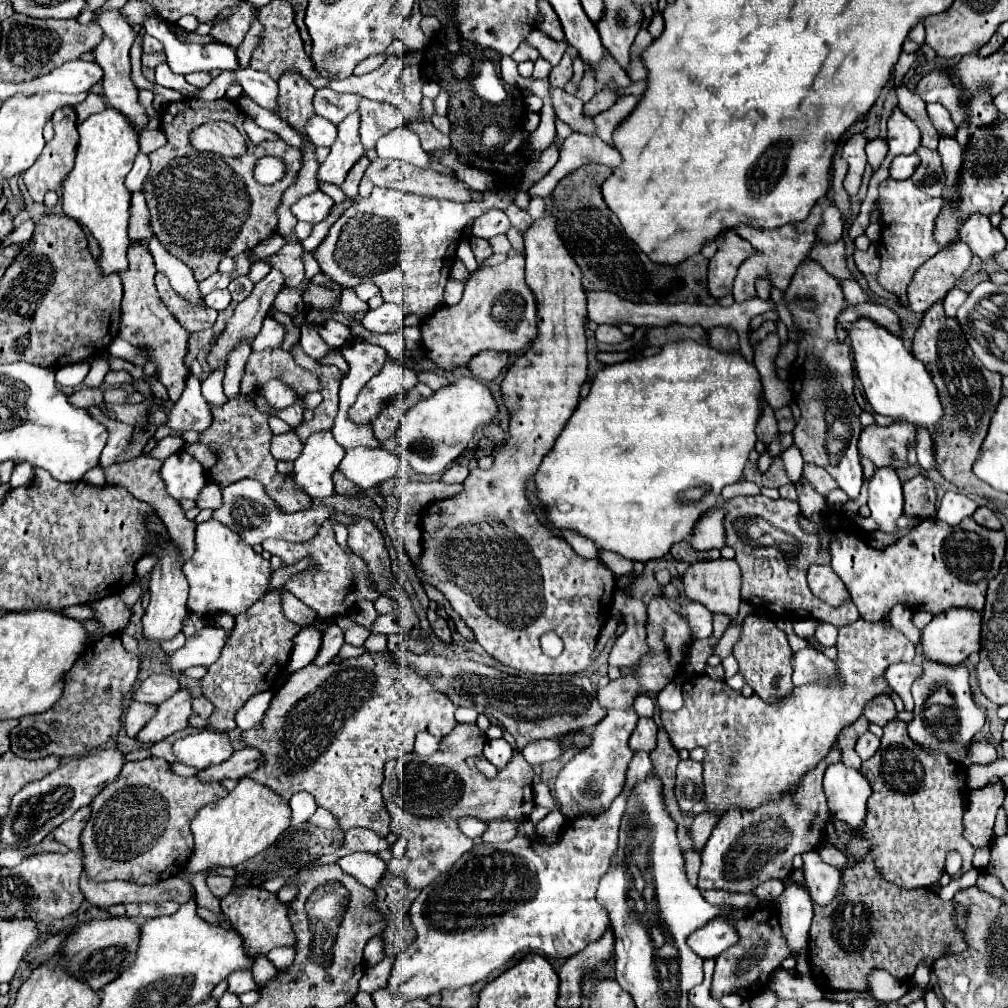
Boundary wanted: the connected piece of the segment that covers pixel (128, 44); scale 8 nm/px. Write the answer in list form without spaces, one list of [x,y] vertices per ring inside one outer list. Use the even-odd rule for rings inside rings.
[[[102,10],[96,16],[94,24],[98,24],[102,28],[102,32],[104,32],[102,42],[92,52],[94,54],[94,60],[104,70],[104,78],[102,78],[104,96],[106,96],[106,100],[108,100],[108,104],[112,108],[116,108],[124,116],[128,116],[128,120],[130,120],[132,126],[136,126],[138,130],[142,130],[144,124],[146,124],[146,114],[144,114],[144,108],[138,102],[138,88],[130,80],[130,48],[132,48],[134,38],[136,38],[134,36],[134,30],[128,24],[128,20],[124,20],[124,16],[120,16],[120,10]]]

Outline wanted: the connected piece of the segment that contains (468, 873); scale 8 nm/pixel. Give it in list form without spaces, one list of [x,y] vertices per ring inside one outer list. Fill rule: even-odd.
[[[634,752],[626,772],[626,786],[612,802],[608,812],[598,818],[582,816],[568,824],[564,836],[554,844],[542,844],[532,838],[512,838],[502,844],[476,844],[450,870],[430,882],[412,902],[412,924],[416,940],[396,956],[388,986],[402,1000],[426,998],[444,988],[456,990],[484,980],[490,972],[502,968],[518,952],[532,950],[550,958],[570,958],[598,940],[608,928],[608,914],[596,902],[596,888],[604,872],[608,872],[616,854],[620,820],[626,812],[628,796],[638,782],[644,782],[652,772],[648,752]]]

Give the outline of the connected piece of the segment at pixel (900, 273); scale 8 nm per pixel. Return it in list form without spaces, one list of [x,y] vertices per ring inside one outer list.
[[[884,180],[878,186],[878,204],[882,210],[882,232],[878,238],[878,256],[882,264],[876,274],[876,280],[882,288],[894,292],[904,304],[906,286],[910,284],[914,272],[938,252],[938,244],[934,240],[934,224],[944,200],[926,196],[912,184],[912,180]]]

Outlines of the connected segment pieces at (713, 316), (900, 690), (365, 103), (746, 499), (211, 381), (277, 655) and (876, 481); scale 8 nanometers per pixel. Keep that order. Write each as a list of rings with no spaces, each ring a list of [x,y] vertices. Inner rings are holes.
[[[588,292],[588,318],[596,324],[610,324],[610,326],[620,326],[620,324],[632,324],[636,328],[640,326],[668,326],[668,324],[686,324],[694,326],[700,324],[702,328],[714,328],[714,326],[732,326],[739,335],[740,352],[750,362],[754,361],[754,352],[748,340],[748,326],[750,320],[758,314],[764,314],[768,310],[776,310],[774,300],[762,300],[754,296],[752,300],[732,304],[732,306],[702,306],[702,304],[634,304],[628,300],[622,300],[620,296],[612,292]]]
[[[892,664],[886,670],[888,686],[900,696],[907,712],[914,710],[914,700],[909,699],[910,686],[920,676],[922,676],[922,664]]]
[[[362,100],[360,108],[358,108],[360,116],[362,116],[362,126],[360,126],[360,138],[364,148],[374,150],[376,142],[380,136],[392,132],[394,128],[404,124],[404,116],[402,112],[392,106],[392,104],[384,104],[384,102],[374,102],[374,100]]]
[[[762,494],[740,496],[724,502],[726,510],[726,544],[736,550],[736,562],[742,570],[742,600],[758,606],[762,612],[772,612],[778,618],[800,620],[818,618],[828,624],[850,624],[860,618],[852,598],[832,608],[816,598],[806,582],[806,572],[812,564],[830,564],[830,548],[822,548],[822,536],[832,536],[828,526],[818,532],[804,532],[800,526],[800,506],[790,500],[770,500]],[[766,522],[766,524],[758,524]],[[760,530],[760,532],[758,532]],[[760,534],[760,536],[758,536]]]
[[[212,372],[204,382],[202,382],[202,396],[206,398],[208,404],[224,404],[226,396],[222,392],[222,378],[224,374],[222,372]]]
[[[278,588],[268,592],[264,598],[260,598],[256,604],[252,604],[252,608],[248,608],[248,612],[242,612],[236,616],[236,628],[230,632],[228,644],[224,646],[220,658],[208,668],[208,674],[202,678],[202,692],[204,696],[216,706],[214,714],[210,716],[208,724],[216,730],[222,732],[230,732],[236,730],[236,712],[256,694],[266,692],[266,690],[274,690],[276,680],[284,674],[290,654],[292,654],[292,640],[294,636],[302,630],[298,624],[290,622],[284,612],[282,612],[282,594],[286,592],[286,588]]]
[[[878,468],[870,480],[868,508],[878,530],[884,534],[898,534],[900,528],[896,520],[904,514],[904,494],[902,484],[892,468]]]

